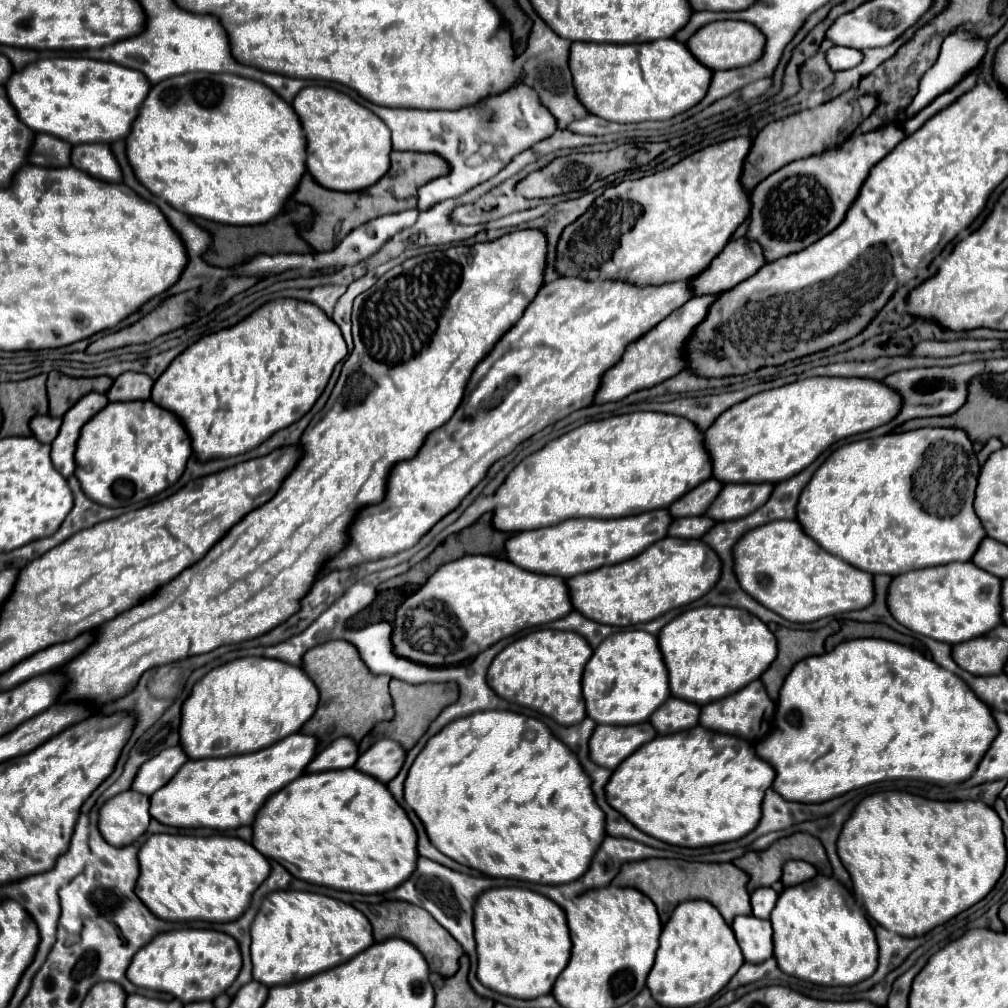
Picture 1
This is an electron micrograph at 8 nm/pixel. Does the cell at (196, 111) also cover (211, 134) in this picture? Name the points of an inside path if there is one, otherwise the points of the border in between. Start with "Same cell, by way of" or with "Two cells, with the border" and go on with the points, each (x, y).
Same cell, by way of (208, 134)

